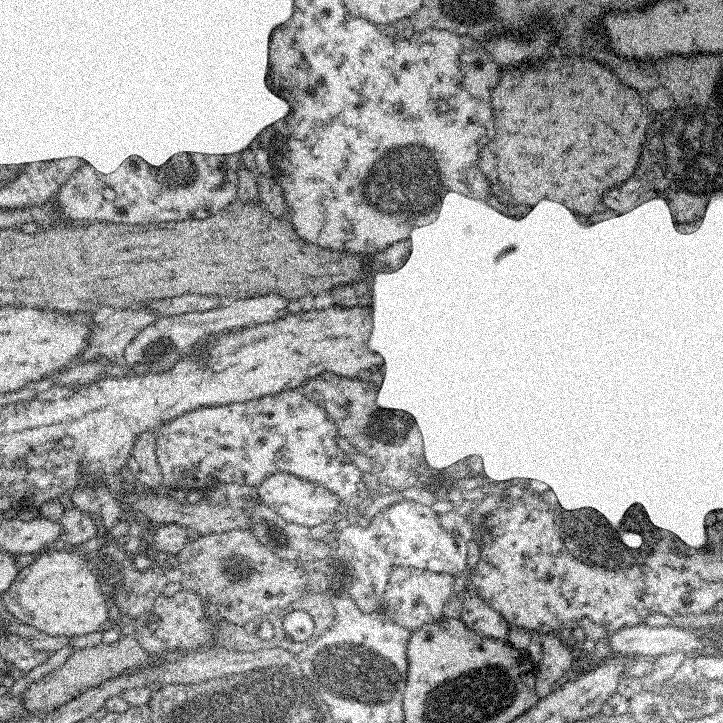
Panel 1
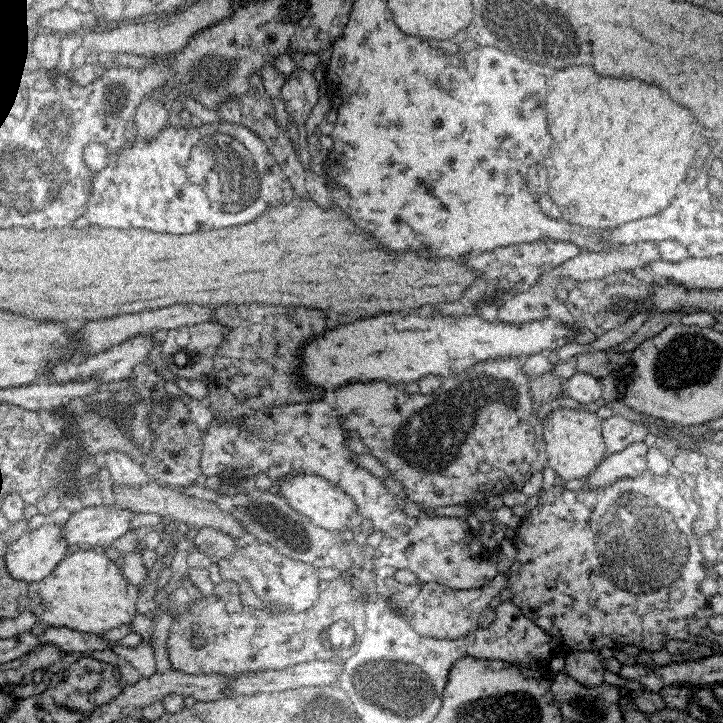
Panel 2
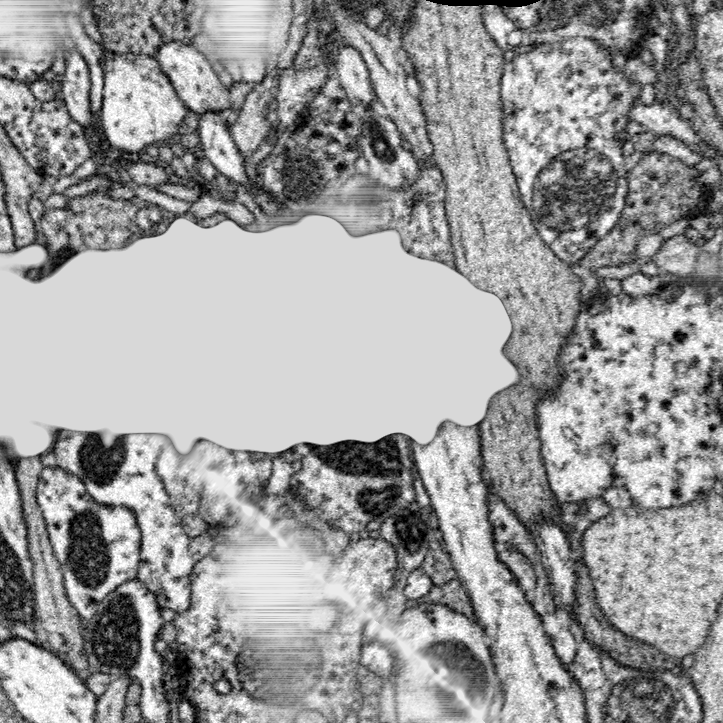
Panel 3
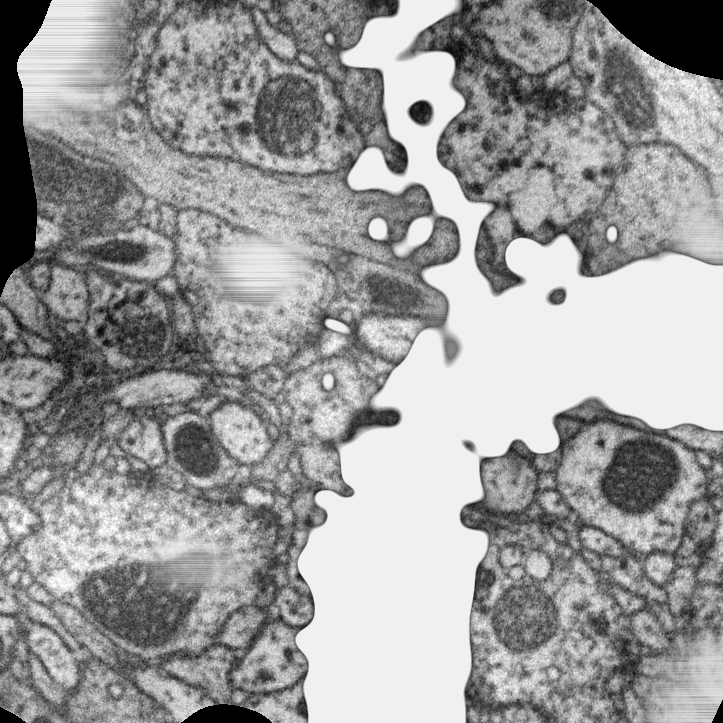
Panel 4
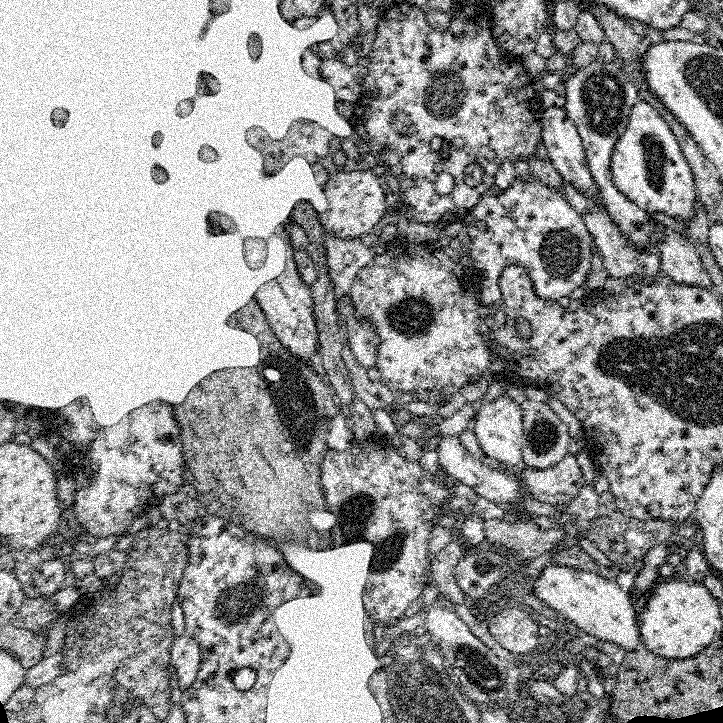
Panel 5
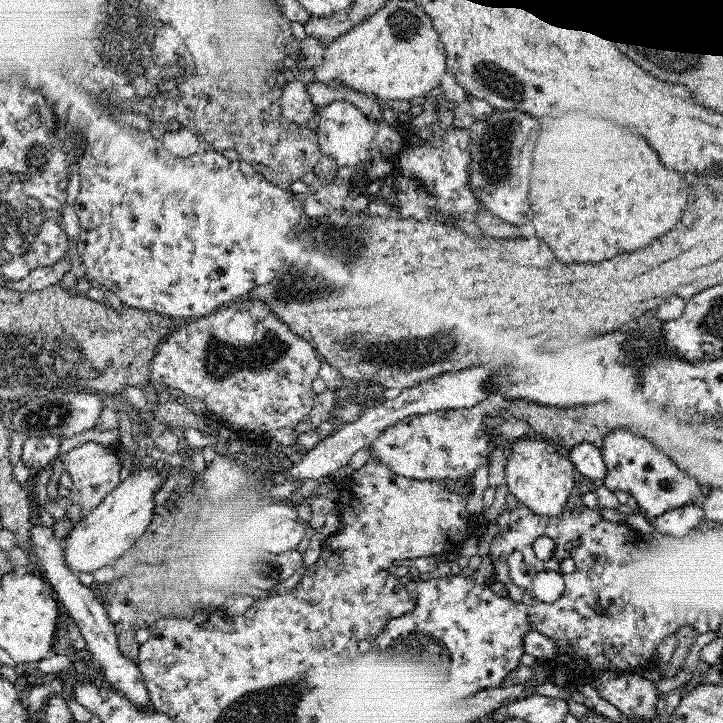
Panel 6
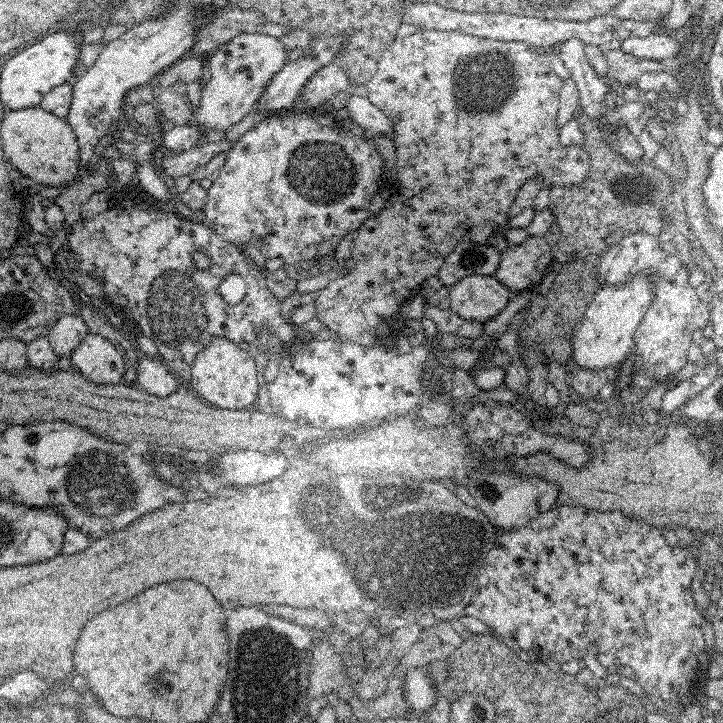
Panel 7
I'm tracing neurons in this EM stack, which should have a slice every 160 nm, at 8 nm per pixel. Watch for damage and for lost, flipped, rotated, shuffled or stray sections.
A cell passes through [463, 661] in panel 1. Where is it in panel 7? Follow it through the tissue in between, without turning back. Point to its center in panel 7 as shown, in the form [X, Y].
[239, 69]

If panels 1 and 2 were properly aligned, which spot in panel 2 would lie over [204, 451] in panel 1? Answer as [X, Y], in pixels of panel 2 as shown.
[244, 458]

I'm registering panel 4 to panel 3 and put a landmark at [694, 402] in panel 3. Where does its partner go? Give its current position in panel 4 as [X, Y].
[534, 122]

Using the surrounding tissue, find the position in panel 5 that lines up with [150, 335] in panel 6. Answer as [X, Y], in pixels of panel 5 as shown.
[371, 627]

